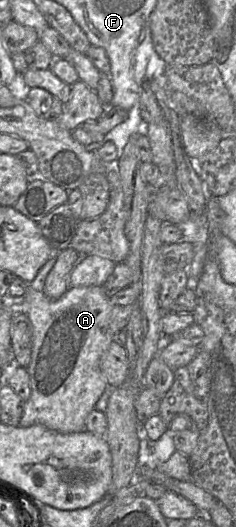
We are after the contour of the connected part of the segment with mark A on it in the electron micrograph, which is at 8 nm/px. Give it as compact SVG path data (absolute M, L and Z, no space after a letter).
M24 282L26 293L23 311L33 327L31 360L26 368L30 377L31 395L23 405L19 422L21 427L41 424L60 433L77 433L85 430L87 415L104 392L107 381L101 371L101 360L115 339L110 294L103 286L69 287L58 299L49 299L43 292L34 290Z

